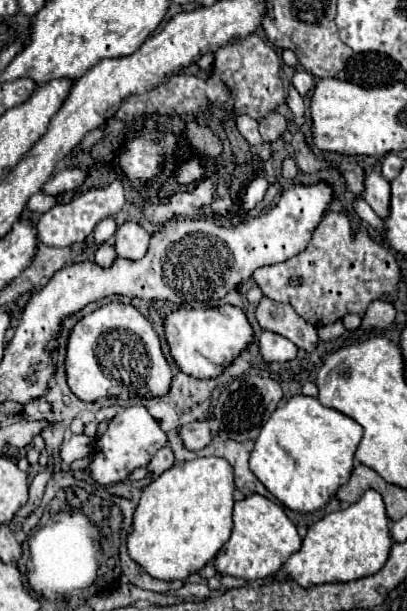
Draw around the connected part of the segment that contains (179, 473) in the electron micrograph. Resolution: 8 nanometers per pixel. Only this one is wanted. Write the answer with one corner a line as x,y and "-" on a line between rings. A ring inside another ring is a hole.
209,457
209,459
193,459
181,465
167,469
153,483
149,483
133,513
133,525
127,533
127,549
129,557
141,565
153,579
161,581
181,581
191,573
203,569
209,561
213,561
215,553
227,543
233,529
233,471
225,459

